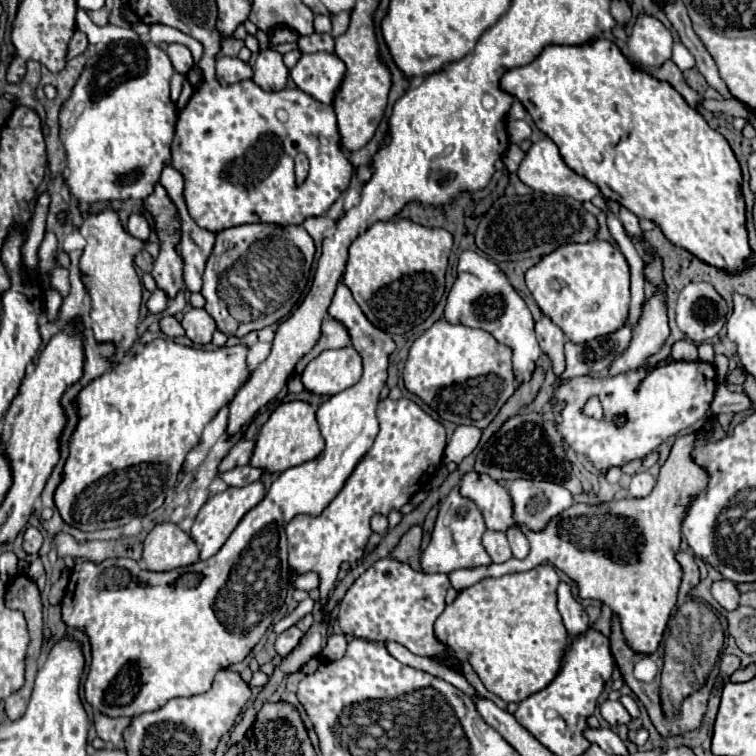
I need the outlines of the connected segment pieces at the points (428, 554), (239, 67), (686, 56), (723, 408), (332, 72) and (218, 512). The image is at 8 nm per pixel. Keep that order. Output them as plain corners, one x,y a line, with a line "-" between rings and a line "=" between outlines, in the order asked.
454,487
450,495
440,503
438,519
432,531
432,541
420,555
422,571
424,573
450,573
454,569
474,569
480,565
490,565
492,559
480,541
484,531
486,531
486,525
484,525
484,519
480,517
478,507
470,499
462,497
458,489
=
220,57
216,63
216,77
222,85
232,85
252,77
252,67
238,57
=
682,43
674,45
674,49
672,49
672,61
678,65
680,71
686,71
686,69
694,67
694,57
692,57
692,53
688,53
688,49
=
718,383
710,409
714,415
720,415
720,413
744,411
748,409
748,405
750,405
750,399
744,393
732,393
726,389
726,383
=
304,53
290,69
294,83
320,103
332,105
342,85
346,65
332,53
=
254,481
254,483
246,485
246,487
228,487
226,491
216,493
214,497
210,497
202,505
202,509
200,509
200,513
198,513
198,517
196,517
194,525
192,525
192,531
190,531
192,539
196,541
196,545
200,549
200,559
210,559
212,555
216,555
220,551
220,547
226,543
226,539
230,537
230,533
234,531
234,527
240,523
240,519
252,507
256,507
262,501
264,493
266,491
264,491
262,481

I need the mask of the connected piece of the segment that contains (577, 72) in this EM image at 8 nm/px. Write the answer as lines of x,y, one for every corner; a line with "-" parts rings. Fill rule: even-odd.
596,39
578,47
546,47
532,63
528,63
526,67
518,67
508,71
502,77
502,89
508,91
510,95
514,95
518,101
522,101
522,105
526,107
526,111
532,115
534,123
538,125
540,131
544,131
560,149
560,155
564,159
564,163
574,169
576,173
580,173
582,177
586,177
588,181
592,181
604,197
608,197
610,201
616,201
620,205
624,205
626,209
630,209
636,217
640,219
650,219
654,221
662,233
666,235
666,239
676,245
686,249
688,253
692,253
694,257
700,257
700,261
704,261
706,265
724,269
730,275
742,273
748,267
748,259
752,255
752,249
748,245
748,231
746,231
746,203
744,203
744,195
742,195
742,171
738,165
738,159
734,155
734,151
730,149
728,141
714,131
704,117
692,109
682,95
666,81
658,81
652,75
648,75
646,71
638,71
632,67
632,63
622,55
622,51
606,39

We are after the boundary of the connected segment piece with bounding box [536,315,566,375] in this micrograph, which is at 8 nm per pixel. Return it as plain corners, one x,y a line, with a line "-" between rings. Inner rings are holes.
542,315
540,321
536,321
536,339
540,343
540,349
552,359
554,373
560,375
564,371
564,343
566,343
566,335
546,315

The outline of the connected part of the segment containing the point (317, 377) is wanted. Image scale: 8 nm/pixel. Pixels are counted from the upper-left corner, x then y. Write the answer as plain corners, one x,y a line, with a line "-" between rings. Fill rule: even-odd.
354,347
320,353
302,373
302,383
316,395
336,395
360,381
362,359

